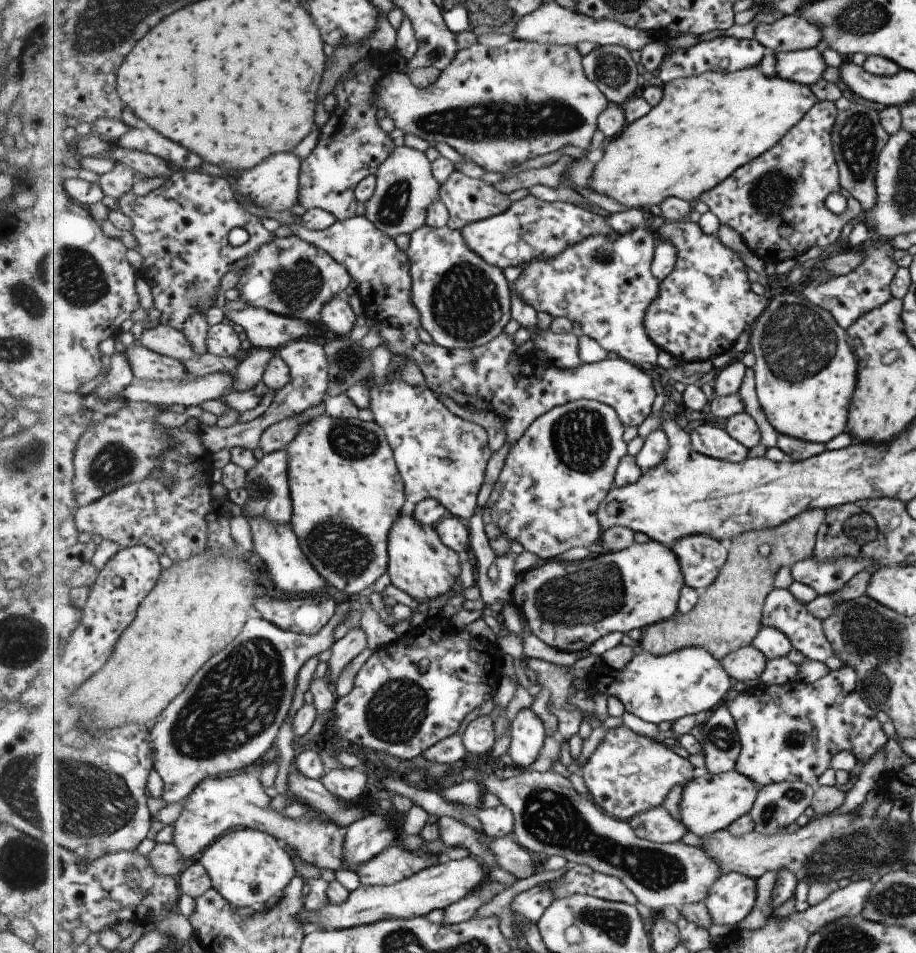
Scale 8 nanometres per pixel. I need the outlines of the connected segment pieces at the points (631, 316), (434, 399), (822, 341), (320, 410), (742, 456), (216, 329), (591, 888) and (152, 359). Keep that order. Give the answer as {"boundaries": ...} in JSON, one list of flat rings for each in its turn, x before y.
{"boundaries":[[[641,219,640,224,626,234,614,230,610,236,590,236,554,260,530,262,514,282,514,290,520,298,524,298,524,302,540,312,548,312,554,318,568,317,574,322,580,322,583,332,595,339,607,352,616,352,635,365,642,366,646,362,654,365,660,349,648,334,646,320,648,310,660,296,662,286,652,270,659,246,654,241,660,240,657,227,659,223,654,219]],[[401,379,375,385,370,409,375,421,388,432,406,482,408,502,419,505,428,498,436,498,448,508,451,516,472,518,493,453,487,428,454,414,428,384,412,386]],[[787,293,771,301,751,333,750,347,757,357,757,388,766,414,780,433,813,443,826,444,847,431,848,408,856,388,856,356,843,329,828,312,803,295]],[[318,404,318,406,312,406,308,408,306,412,294,418,288,418,283,420,282,423,272,425,262,437,261,448,266,455,276,452,278,450,284,450,287,446,290,446,296,438,300,436,300,432,304,432,302,428,310,422,314,422,316,418,324,416,327,413,326,404]],[[702,425,692,431,691,436,694,448,702,454,735,463,744,462,749,458,750,448,720,426]],[[223,320,210,327,210,334,208,334,210,353,226,358,237,358,247,346,245,334,234,323]],[[576,865,563,876,551,881,551,888,555,891,556,900,578,894,636,906,640,902,620,878,596,873,585,865]],[[140,341,130,345,125,353,139,379,167,381,191,377,181,360,160,354]]]}

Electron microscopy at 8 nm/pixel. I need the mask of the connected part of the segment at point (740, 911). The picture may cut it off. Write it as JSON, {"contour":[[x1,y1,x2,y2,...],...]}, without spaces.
{"contour":[[731,873,714,884,705,901,714,925,734,927,754,910,758,898,756,881,744,874]]}

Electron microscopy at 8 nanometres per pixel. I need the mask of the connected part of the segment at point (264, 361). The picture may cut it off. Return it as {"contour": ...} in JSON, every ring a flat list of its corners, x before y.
{"contour":[[260,348,260,350,252,353,235,372,236,384,234,388,236,391,246,392,256,388,265,377,266,370,270,366,270,360,276,358,274,350]]}

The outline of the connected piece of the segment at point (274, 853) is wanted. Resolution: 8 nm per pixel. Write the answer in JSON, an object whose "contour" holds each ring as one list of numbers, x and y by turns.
{"contour":[[259,829,233,830,212,844,199,860,206,866,217,889,236,907,256,906,284,894,300,874,284,843]]}

